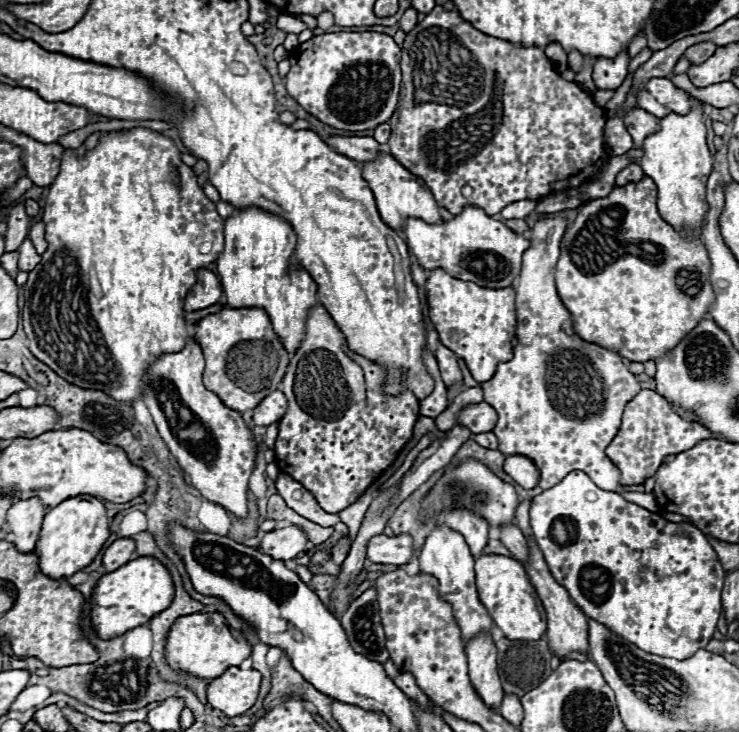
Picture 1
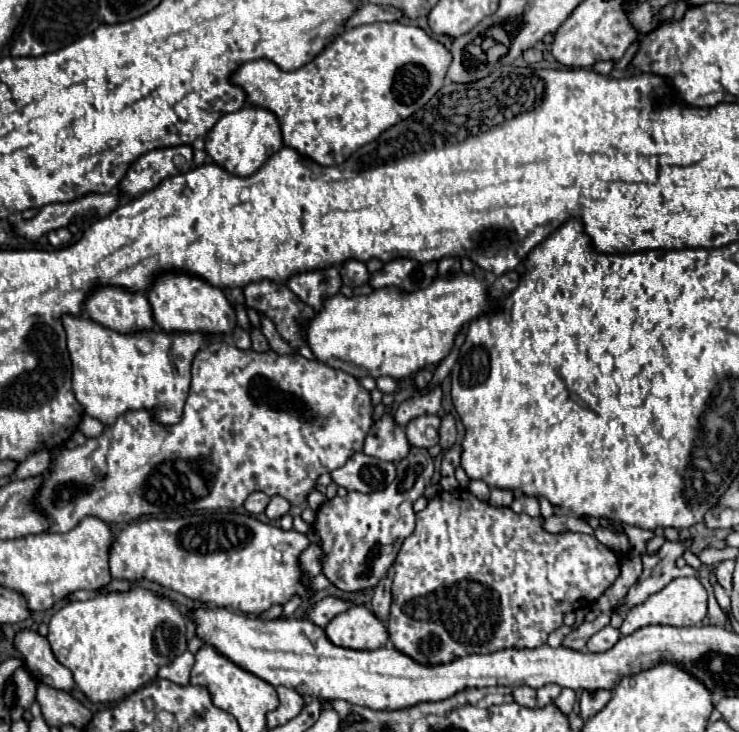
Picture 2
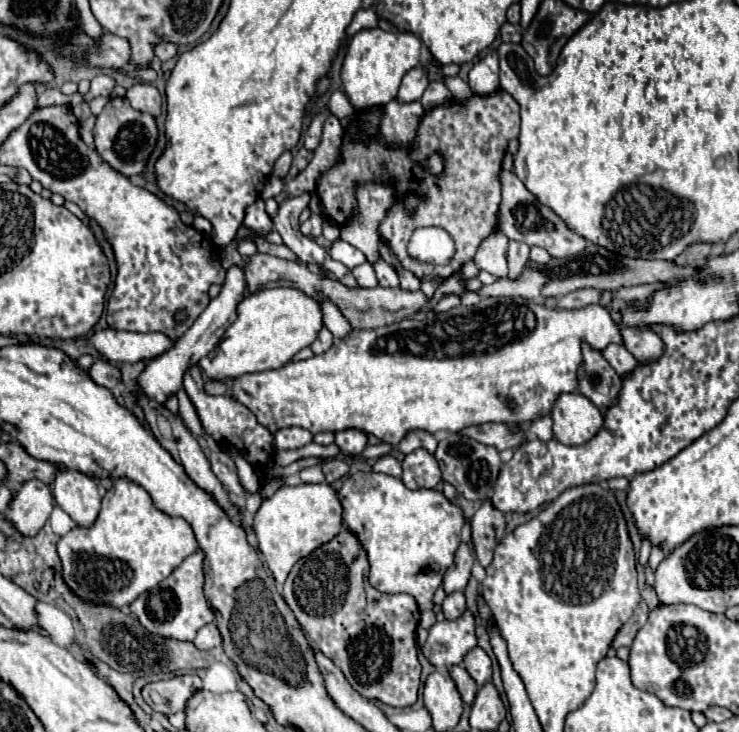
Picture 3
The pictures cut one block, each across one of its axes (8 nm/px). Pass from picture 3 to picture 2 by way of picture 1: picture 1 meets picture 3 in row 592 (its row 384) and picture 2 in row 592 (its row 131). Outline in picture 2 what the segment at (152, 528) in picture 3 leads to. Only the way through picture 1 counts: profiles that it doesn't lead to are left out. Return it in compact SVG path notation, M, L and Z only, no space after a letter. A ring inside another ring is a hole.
M132 588L86 602L68 602L52 616L48 642L56 660L72 672L78 690L90 702L118 702L152 682L164 664L186 650L186 618L170 600Z

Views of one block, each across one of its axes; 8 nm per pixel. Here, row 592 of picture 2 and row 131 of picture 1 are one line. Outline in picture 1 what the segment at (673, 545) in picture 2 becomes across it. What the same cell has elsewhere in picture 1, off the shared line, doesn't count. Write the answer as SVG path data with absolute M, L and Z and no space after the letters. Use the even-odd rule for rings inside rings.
M638 108L626 110L626 112L622 114L622 120L624 120L624 124L626 124L630 136L634 138L634 142L638 142L638 146L640 146L640 142L642 142L648 134L652 134L652 132L658 130L658 126L656 126L656 116L648 114L648 112L644 112L644 110L638 110Z

